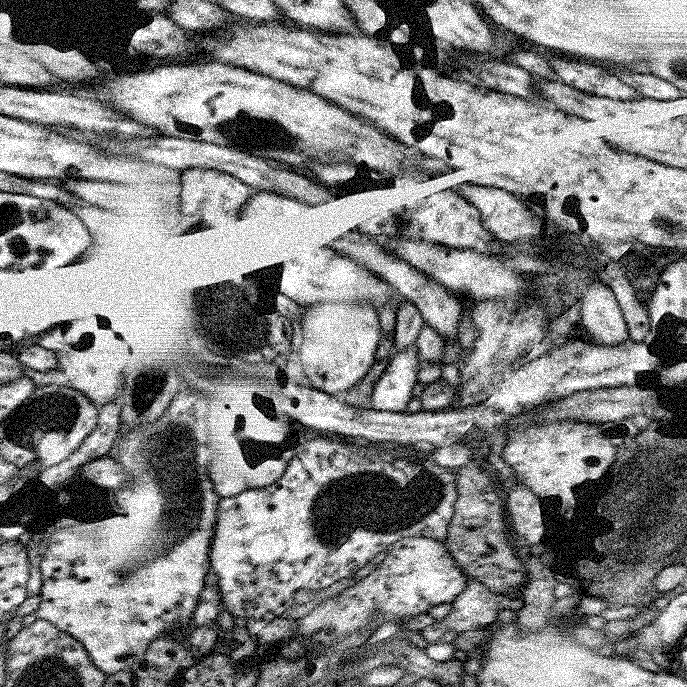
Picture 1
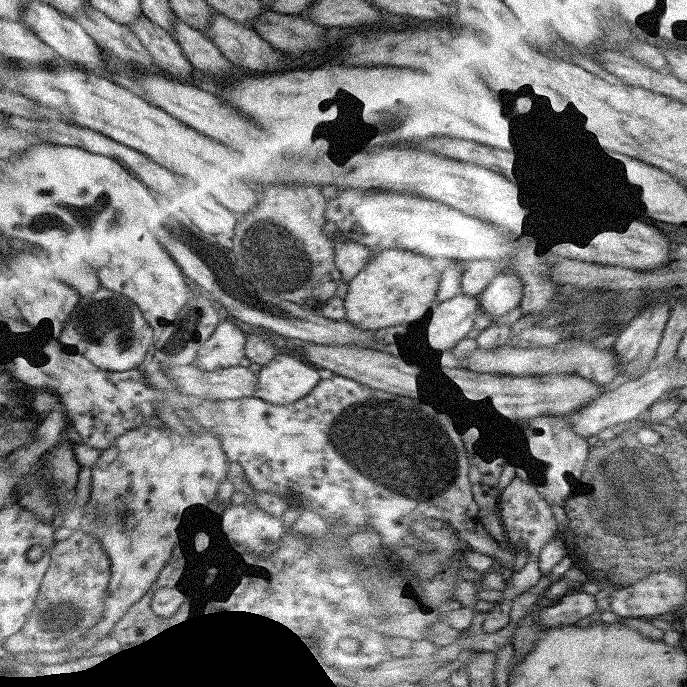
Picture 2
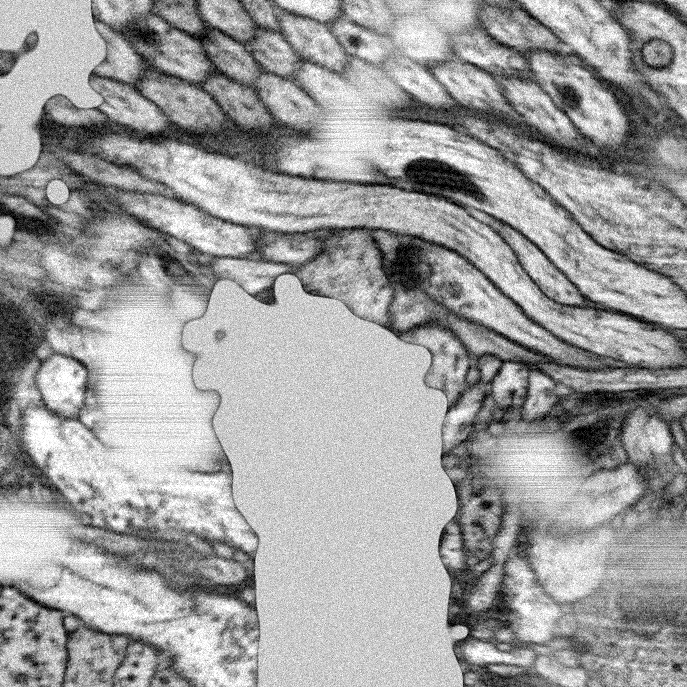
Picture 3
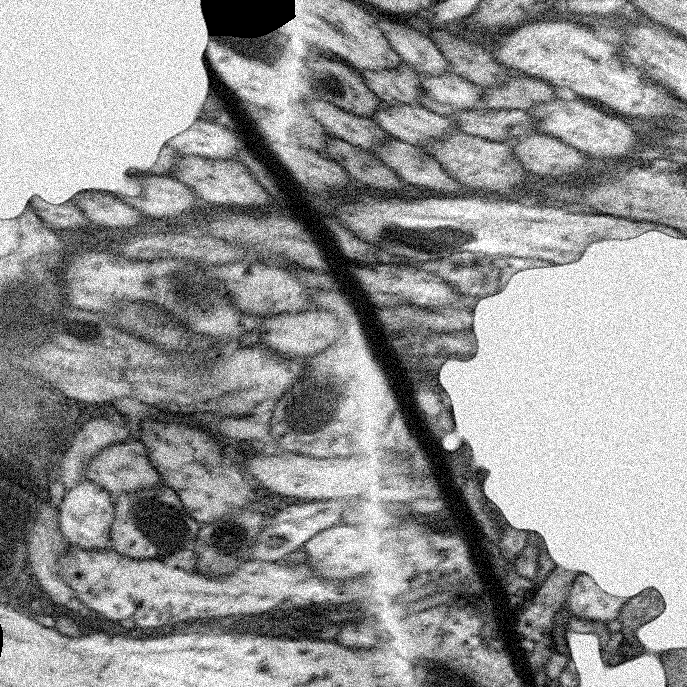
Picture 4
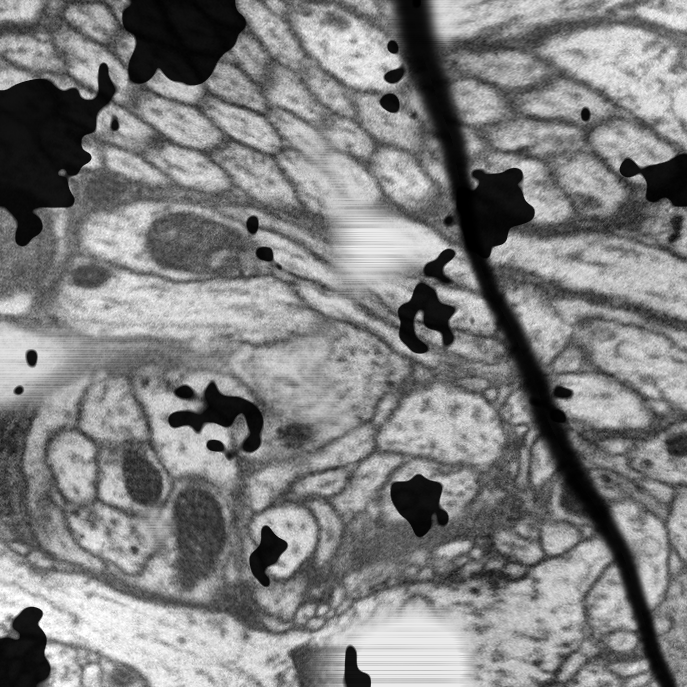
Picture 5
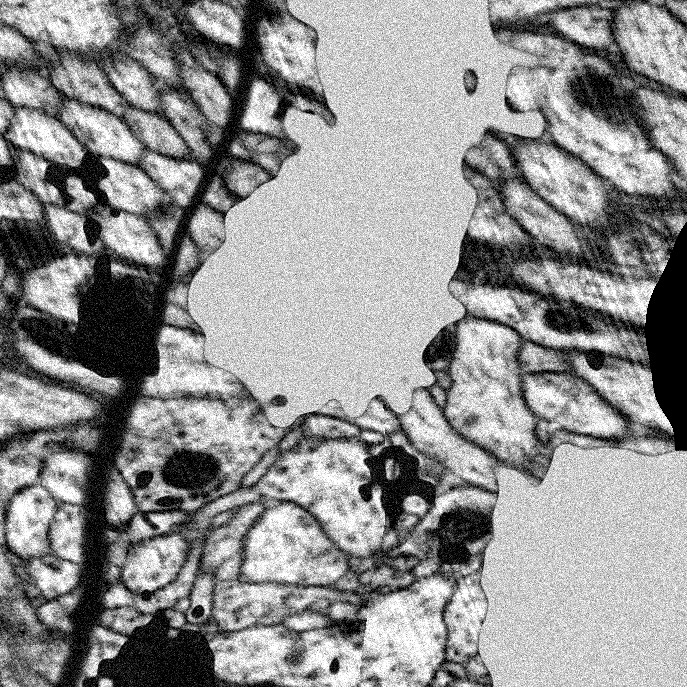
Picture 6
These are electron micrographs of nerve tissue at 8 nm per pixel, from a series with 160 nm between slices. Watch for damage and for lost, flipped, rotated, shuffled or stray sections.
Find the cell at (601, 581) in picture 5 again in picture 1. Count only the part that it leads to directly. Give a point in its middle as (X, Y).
(563, 462)

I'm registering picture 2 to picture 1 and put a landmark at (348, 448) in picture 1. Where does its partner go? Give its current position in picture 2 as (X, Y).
(388, 371)

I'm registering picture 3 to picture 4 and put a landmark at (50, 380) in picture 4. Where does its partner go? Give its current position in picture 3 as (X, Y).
(39, 275)

